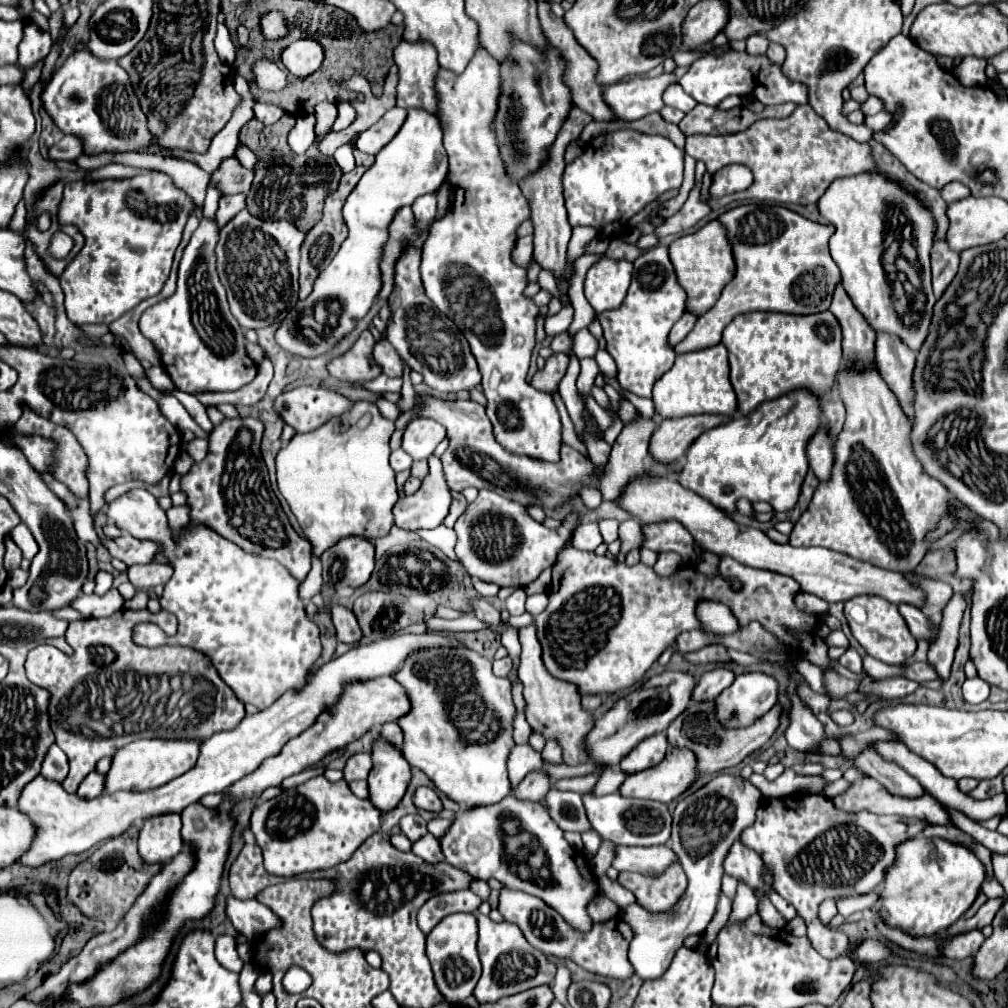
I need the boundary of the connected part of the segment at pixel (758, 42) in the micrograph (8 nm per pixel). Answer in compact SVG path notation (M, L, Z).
M763 34L750 35L750 37L746 39L746 51L748 51L750 55L764 55L769 43L770 41L768 41Z

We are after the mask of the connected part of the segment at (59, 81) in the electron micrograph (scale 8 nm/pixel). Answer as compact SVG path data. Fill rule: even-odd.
M90 51L72 53L62 67L56 69L50 83L42 91L42 105L52 117L54 125L62 133L74 133L84 139L84 151L140 151L144 145L150 145L150 133L146 131L146 115L140 109L140 103L132 91L128 73L116 61L104 61L94 57Z

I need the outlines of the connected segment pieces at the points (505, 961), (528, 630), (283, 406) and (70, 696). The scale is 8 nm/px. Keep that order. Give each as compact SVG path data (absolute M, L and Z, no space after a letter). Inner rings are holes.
M478 913L478 953L482 961L482 977L474 989L478 1003L496 1003L502 997L528 991L532 987L552 983L556 967L534 949L522 935L522 931L508 921L496 923L486 915Z
M528 625L520 629L520 643L522 643L522 655L520 655L520 667L518 677L524 683L524 699L526 699L526 719L528 723L542 723L544 725L544 737L556 739L562 747L564 761L568 765L580 763L580 755L584 751L584 737L594 727L592 713L582 711L580 707L580 695L576 691L576 685L554 679L542 663L542 649L536 639L536 627Z
M294 387L274 399L274 411L282 421L296 429L296 433L308 433L328 419L348 411L352 399L342 393L322 387Z
M120 609L112 617L106 619L84 619L84 621L70 621L66 631L66 641L74 649L72 655L66 655L49 644L40 644L32 649L25 662L28 679L40 687L50 691L50 725L56 735L56 745L68 755L70 773L64 779L62 787L68 793L76 793L82 779L94 769L96 761L102 757L112 757L116 753L114 737L124 725L124 745L148 739L148 737L162 737L162 739L196 739L204 741L218 731L232 731L244 719L244 705L236 699L232 689L220 679L218 671L210 663L206 655L188 647L158 647L146 649L132 643L132 627L140 621L152 621L162 629L168 629L168 635L176 633L176 615L170 611L152 613L148 609L140 611L126 611ZM118 697L124 697L124 705L118 705ZM66 723L76 723L76 731L66 729Z

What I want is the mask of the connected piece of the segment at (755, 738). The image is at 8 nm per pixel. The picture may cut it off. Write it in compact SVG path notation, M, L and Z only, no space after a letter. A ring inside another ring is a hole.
M690 701L690 705L686 707L684 713L680 713L680 717L676 717L668 731L668 743L670 747L686 747L690 751L694 751L696 761L698 761L698 775L706 775L706 773L720 773L728 767L738 765L746 755L750 755L752 751L760 749L762 745L768 743L768 739L772 737L772 733L778 727L778 717L780 717L780 707L772 707L764 717L760 717L754 725L744 727L744 729L724 729L716 719L714 719L714 701L706 701L706 703L696 703Z

